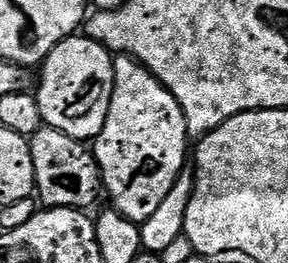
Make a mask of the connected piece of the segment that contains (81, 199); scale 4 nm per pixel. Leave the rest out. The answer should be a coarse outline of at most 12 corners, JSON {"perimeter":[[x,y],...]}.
{"perimeter":[[44,125],[28,136],[46,208],[89,209],[101,170],[82,140]]}

